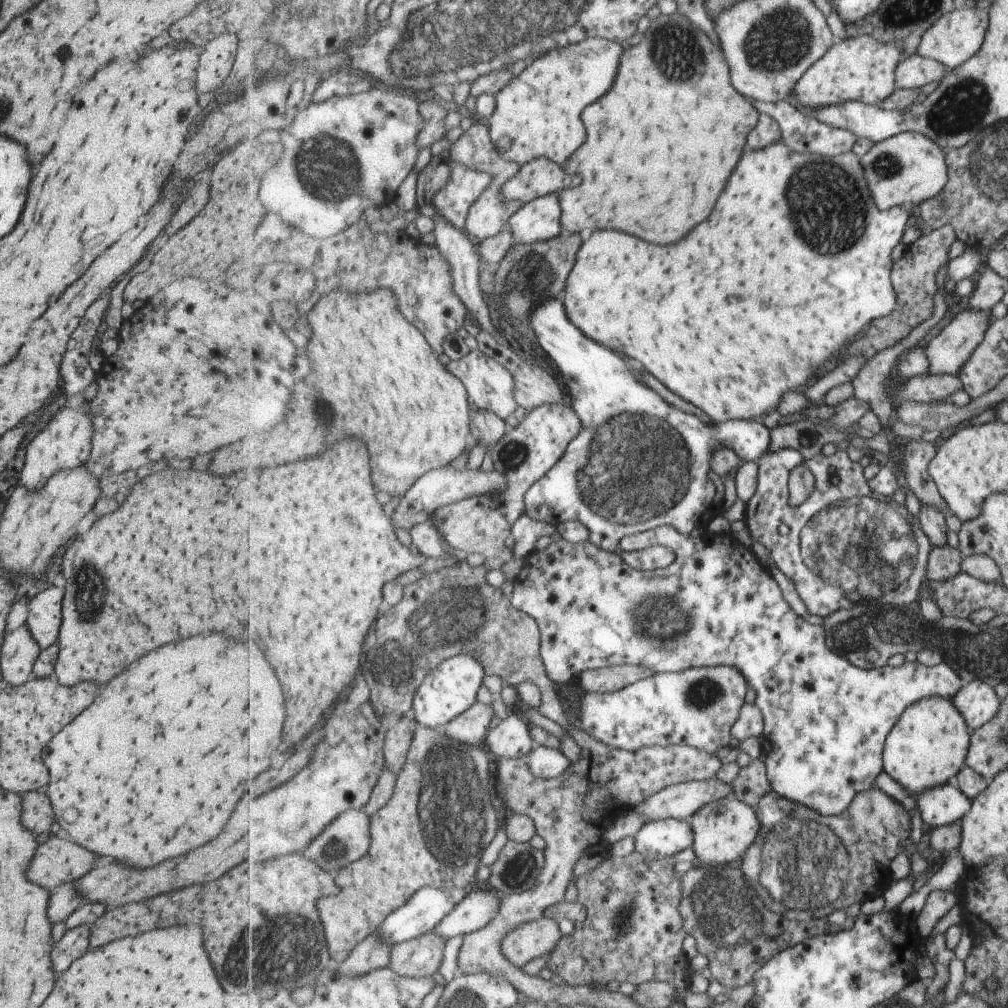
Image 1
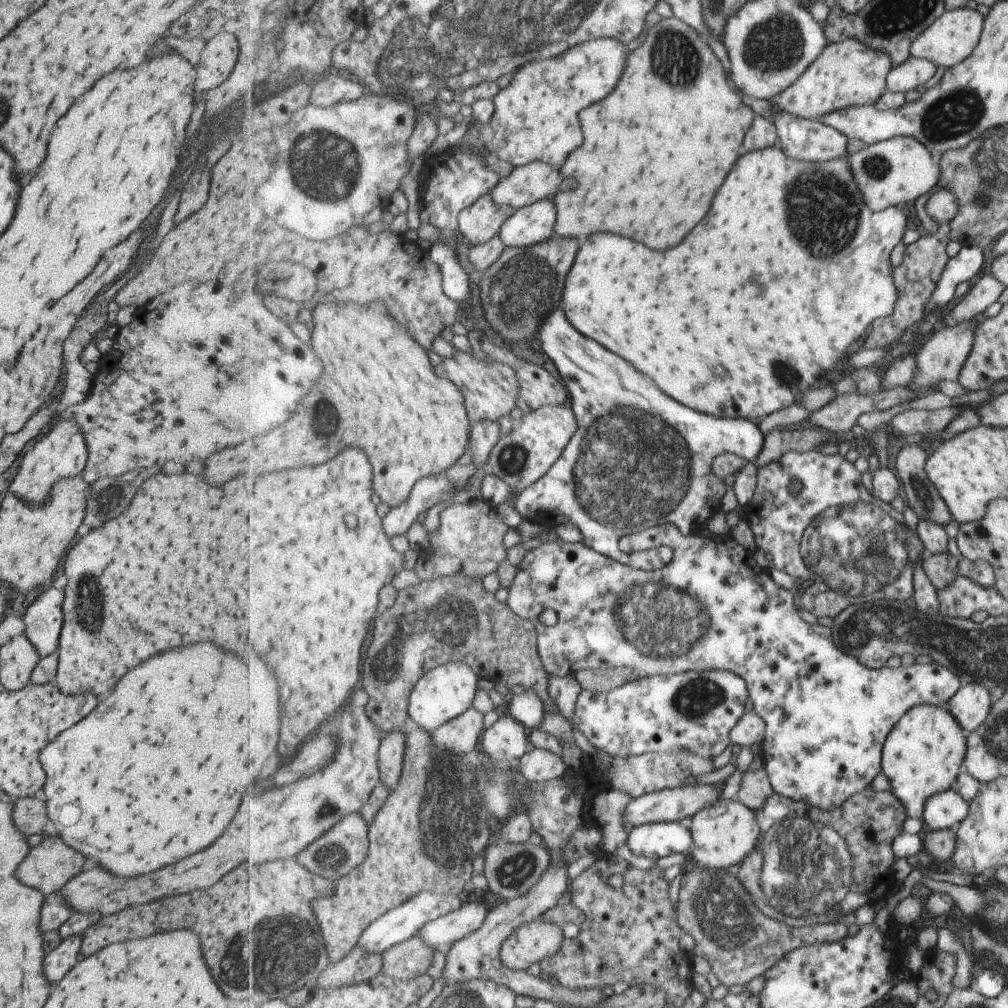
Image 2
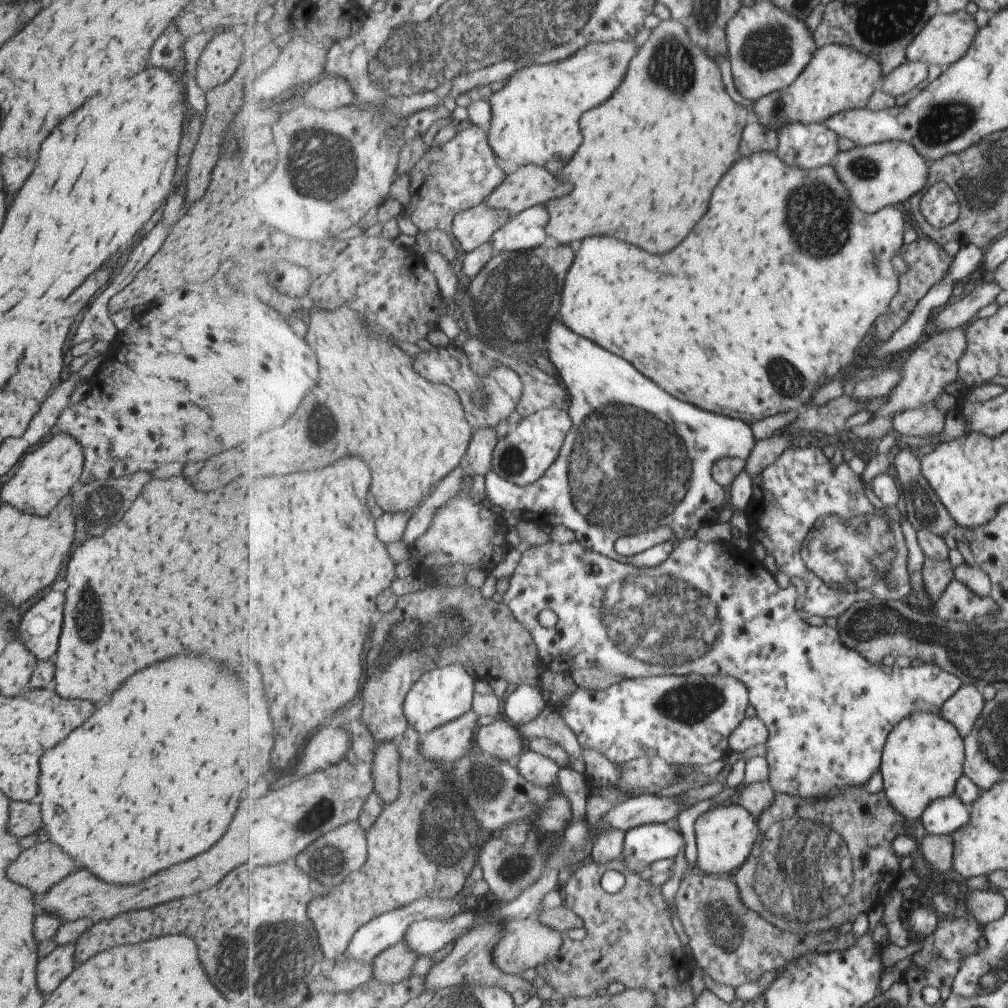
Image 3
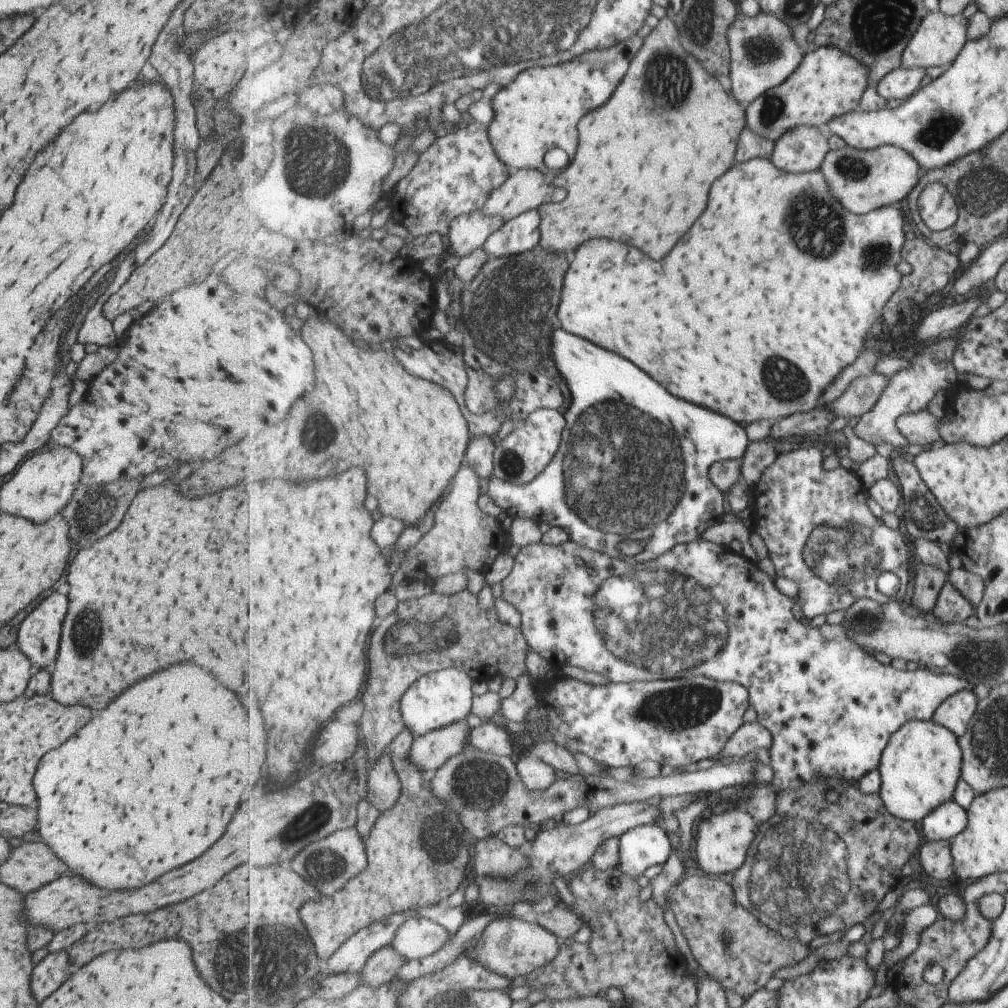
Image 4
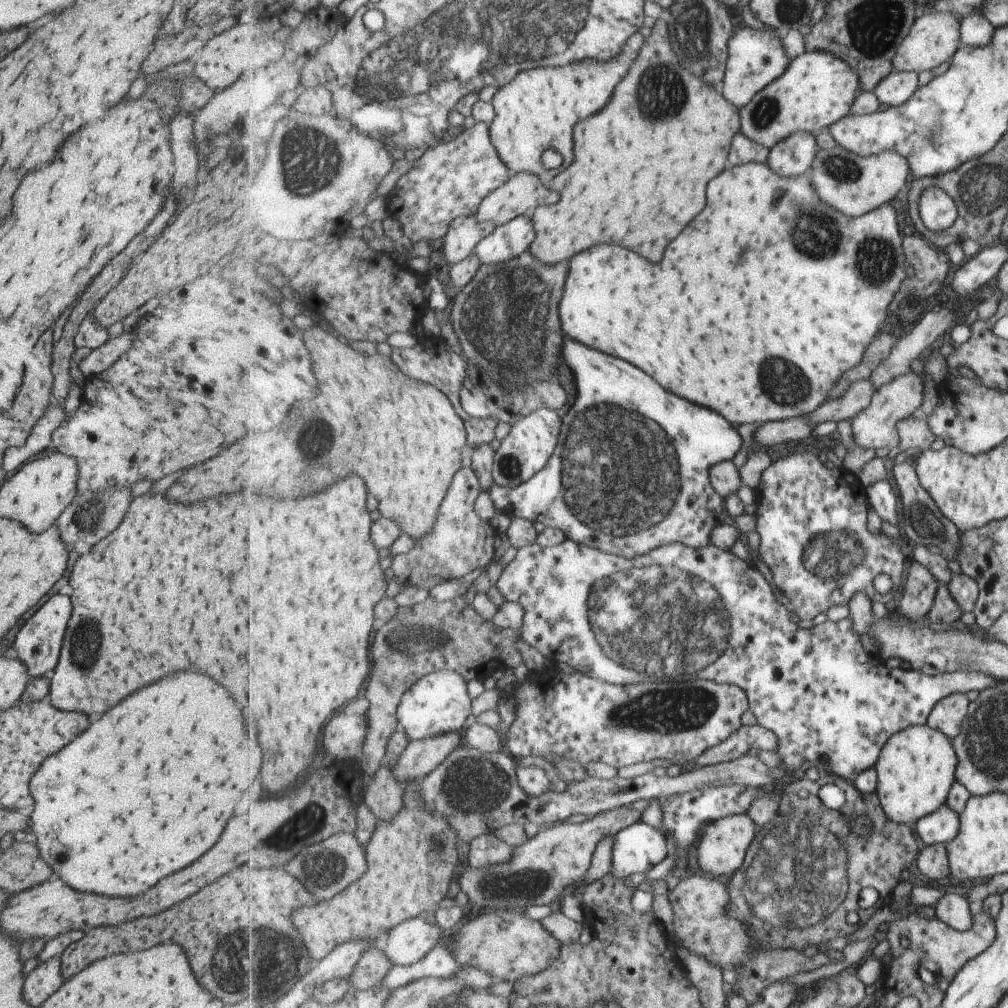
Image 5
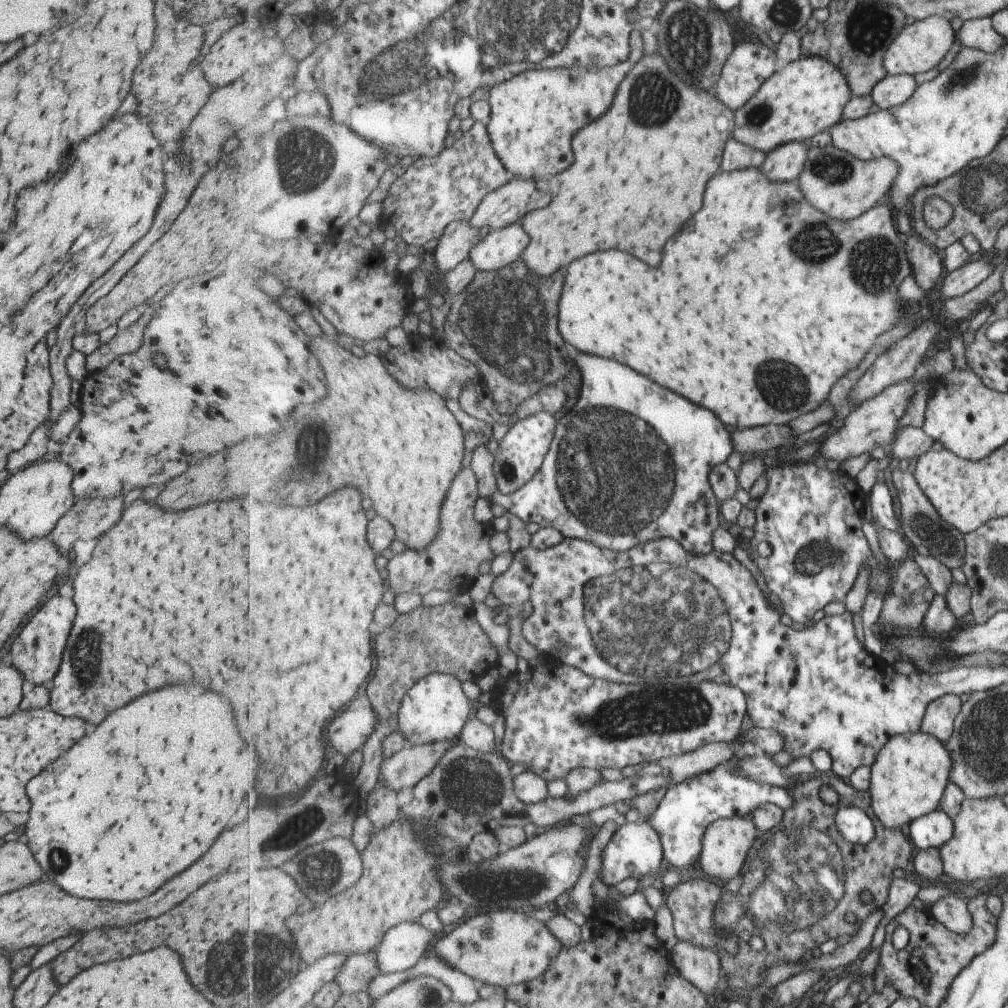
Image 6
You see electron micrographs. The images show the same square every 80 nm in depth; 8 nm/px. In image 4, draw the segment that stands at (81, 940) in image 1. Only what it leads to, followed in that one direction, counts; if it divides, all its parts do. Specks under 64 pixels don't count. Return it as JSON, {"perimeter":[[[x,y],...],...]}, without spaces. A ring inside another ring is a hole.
{"perimeter":[[[67,950],[57,951],[55,954],[47,954],[35,968],[31,976],[31,992],[37,1002],[41,1002],[45,996],[49,996],[53,990],[57,990],[65,978],[67,978]]]}

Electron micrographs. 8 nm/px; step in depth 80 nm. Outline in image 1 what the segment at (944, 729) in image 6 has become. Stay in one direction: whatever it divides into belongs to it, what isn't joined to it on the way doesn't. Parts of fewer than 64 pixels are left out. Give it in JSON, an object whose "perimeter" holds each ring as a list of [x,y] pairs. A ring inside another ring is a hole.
{"perimeter":[[[975,679],[961,687],[950,700],[957,712],[964,717],[965,724],[973,730],[989,723],[1000,707],[994,688],[985,681]]]}

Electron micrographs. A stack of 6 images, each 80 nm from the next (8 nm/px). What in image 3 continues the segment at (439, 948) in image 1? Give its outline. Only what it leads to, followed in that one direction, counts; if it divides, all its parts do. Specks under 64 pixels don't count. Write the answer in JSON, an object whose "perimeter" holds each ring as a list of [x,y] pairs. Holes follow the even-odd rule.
{"perimeter":[[[405,941],[384,950],[374,961],[374,978],[382,983],[400,983],[414,974],[420,954]]]}

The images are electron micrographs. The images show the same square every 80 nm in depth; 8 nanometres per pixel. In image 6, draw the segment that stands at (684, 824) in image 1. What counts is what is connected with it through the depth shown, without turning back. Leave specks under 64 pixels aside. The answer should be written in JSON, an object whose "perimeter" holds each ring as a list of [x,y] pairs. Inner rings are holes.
{"perimeter":[[[639,819],[634,823],[626,823],[617,829],[605,849],[601,880],[608,886],[619,884],[625,878],[634,877],[639,880],[641,876],[659,870],[663,858],[664,846],[660,834],[652,827],[652,824],[649,824],[649,821]]]}

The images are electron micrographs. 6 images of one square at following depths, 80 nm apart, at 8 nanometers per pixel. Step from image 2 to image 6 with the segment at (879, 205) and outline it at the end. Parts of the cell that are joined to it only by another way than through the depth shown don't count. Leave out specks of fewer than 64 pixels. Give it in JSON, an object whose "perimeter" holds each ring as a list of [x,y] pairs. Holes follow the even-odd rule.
{"perimeter":[[[829,144],[822,148],[810,148],[805,170],[797,180],[806,197],[818,209],[839,220],[850,221],[887,201],[899,176],[900,164],[893,157],[864,161]]]}

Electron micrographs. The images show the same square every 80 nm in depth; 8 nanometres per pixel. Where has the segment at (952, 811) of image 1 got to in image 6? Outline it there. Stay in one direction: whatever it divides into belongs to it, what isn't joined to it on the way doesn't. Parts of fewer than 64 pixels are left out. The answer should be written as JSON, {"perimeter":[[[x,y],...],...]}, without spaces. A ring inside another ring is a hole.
{"perimeter":[[[936,809],[908,824],[911,844],[919,850],[941,847],[954,834],[953,820],[947,813]]]}

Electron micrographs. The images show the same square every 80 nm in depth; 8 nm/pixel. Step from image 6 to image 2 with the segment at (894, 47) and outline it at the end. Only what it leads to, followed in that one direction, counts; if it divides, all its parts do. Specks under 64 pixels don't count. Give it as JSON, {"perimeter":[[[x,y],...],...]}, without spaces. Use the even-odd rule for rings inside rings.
{"perimeter":[[[959,7],[944,12],[939,19],[935,19],[920,36],[911,44],[911,56],[932,62],[936,67],[943,66],[944,69],[955,67],[962,60],[972,54],[980,40],[983,32],[982,14],[975,9]]]}

